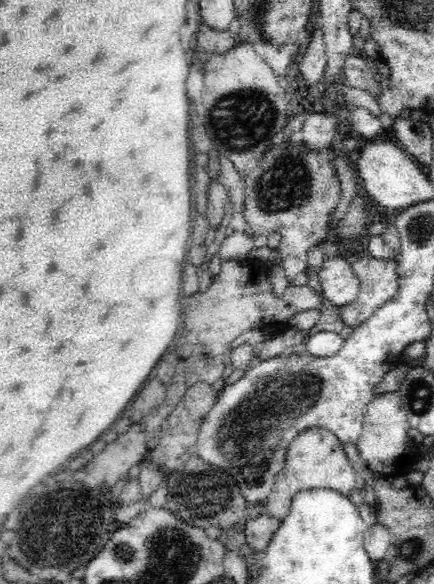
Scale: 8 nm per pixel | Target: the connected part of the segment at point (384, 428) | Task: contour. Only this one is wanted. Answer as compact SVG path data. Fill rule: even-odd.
M397 391L379 395L367 403L363 413L363 433L357 441L357 449L371 471L377 471L381 477L397 477L411 471L415 463L413 457L415 443L407 437L409 429L411 429L409 413L403 409L401 395Z

